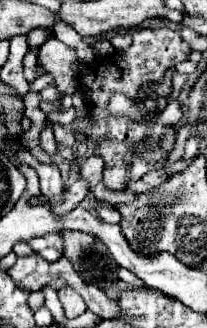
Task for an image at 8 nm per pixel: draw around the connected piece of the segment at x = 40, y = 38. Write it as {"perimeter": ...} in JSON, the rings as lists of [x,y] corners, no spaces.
{"perimeter":[[[35,28],[27,34],[27,42],[31,44],[29,50],[39,50],[47,40],[49,40],[49,32],[45,28]]]}

